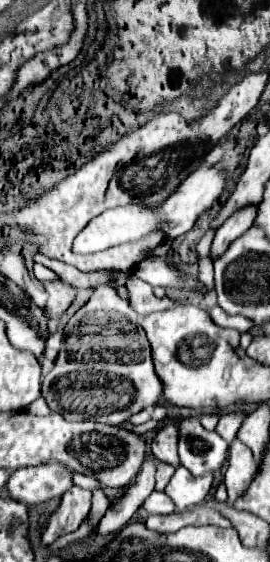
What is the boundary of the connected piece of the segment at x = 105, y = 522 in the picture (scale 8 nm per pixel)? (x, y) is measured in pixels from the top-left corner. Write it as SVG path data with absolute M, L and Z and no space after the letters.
M147 457L143 461L143 467L141 467L135 483L129 485L125 495L121 495L113 505L109 505L97 531L101 535L121 531L129 523L129 519L137 513L137 509L143 505L143 501L151 495L153 489L155 489L155 461L153 461L153 457Z

